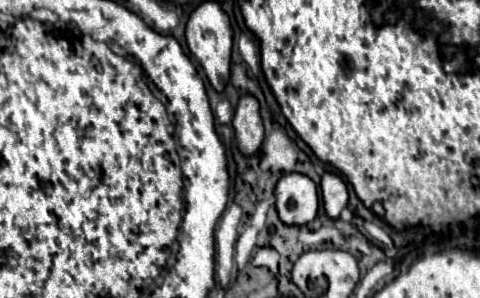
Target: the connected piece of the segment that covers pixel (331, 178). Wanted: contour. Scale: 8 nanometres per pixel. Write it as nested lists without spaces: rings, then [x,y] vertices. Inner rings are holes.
[[[324,172],[322,176],[322,198],[324,198],[324,208],[330,218],[338,218],[342,208],[348,204],[348,188],[340,176],[334,172]]]

